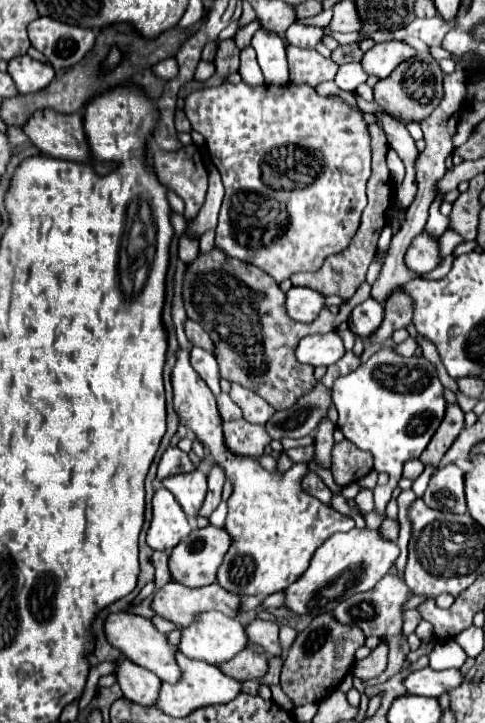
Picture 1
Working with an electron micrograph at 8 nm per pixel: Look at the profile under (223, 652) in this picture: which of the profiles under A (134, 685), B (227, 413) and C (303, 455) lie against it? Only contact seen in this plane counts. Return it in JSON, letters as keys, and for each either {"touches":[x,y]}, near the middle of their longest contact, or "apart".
{"A":"apart","B":"apart","C":"apart"}

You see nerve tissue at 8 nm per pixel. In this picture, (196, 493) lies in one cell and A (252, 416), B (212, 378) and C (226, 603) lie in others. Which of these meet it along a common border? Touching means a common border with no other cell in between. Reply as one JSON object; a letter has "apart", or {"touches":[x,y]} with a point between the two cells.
{"A":"apart","B":"apart","C":"apart"}

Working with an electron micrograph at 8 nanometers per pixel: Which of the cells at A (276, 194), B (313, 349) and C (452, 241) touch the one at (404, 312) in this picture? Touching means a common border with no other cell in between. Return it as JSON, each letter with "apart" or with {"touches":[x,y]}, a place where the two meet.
{"A":"apart","B":"apart","C":"apart"}

